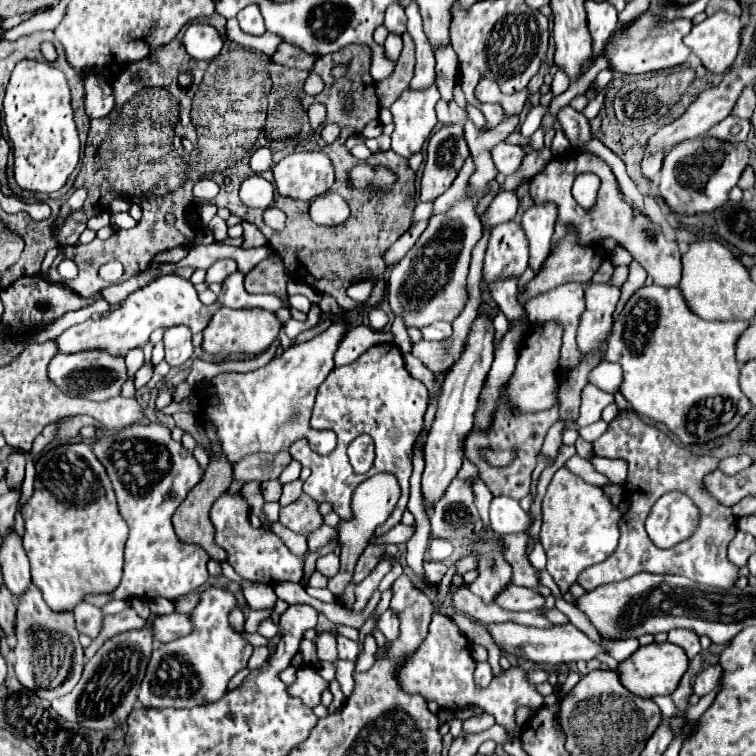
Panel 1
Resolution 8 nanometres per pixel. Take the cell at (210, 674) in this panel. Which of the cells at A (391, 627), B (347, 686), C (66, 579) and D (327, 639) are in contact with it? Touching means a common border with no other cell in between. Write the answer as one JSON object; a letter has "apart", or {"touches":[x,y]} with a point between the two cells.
{"A":"apart","B":"apart","C":"apart","D":"apart"}

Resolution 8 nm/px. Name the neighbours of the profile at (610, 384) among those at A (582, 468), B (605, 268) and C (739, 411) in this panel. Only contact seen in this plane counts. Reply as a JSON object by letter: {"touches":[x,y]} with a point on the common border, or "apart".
{"A":"apart","B":"apart","C":{"touches":[620,368]}}

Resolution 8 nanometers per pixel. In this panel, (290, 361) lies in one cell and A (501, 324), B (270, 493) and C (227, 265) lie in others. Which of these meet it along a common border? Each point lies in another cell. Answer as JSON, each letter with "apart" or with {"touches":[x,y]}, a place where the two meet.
{"A":"apart","B":"apart","C":"apart"}

